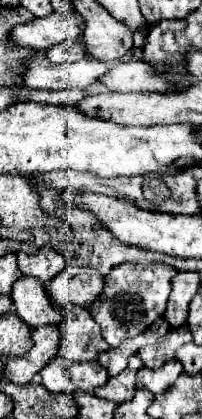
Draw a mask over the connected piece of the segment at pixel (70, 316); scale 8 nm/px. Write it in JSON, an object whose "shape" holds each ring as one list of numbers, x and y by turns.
{"shape":[[64,306,62,316,64,316,64,320,60,322,62,344,58,352,62,358,88,362,108,348,106,344,98,346,98,340,92,338,94,334,100,334,100,328,96,328,96,322,92,320,88,308]]}

